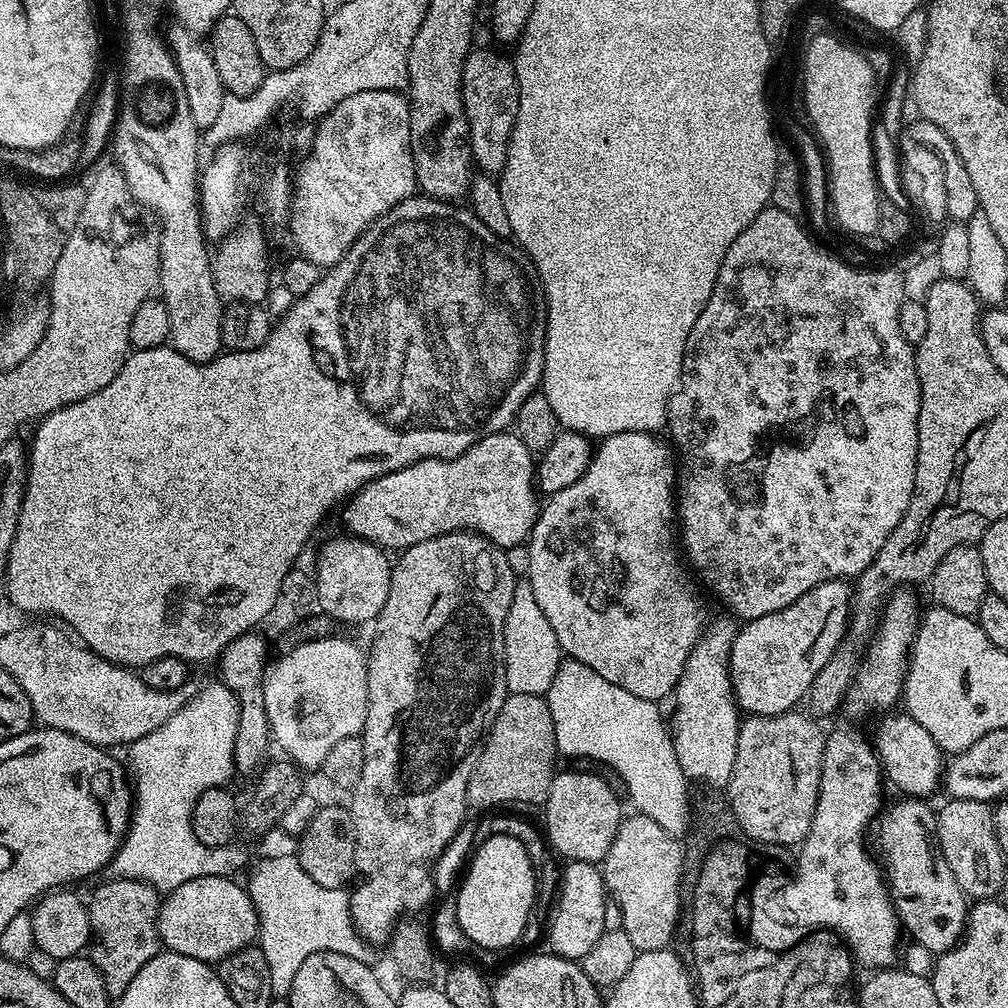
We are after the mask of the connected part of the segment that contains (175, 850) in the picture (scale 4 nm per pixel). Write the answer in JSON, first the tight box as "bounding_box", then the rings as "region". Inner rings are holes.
{"bounding_box":[108,682,253,894],"region":[[[215,682],[215,684],[207,683],[206,685],[203,685],[194,698],[190,699],[190,701],[182,709],[170,716],[170,718],[168,718],[164,724],[159,726],[159,728],[129,745],[128,752],[130,752],[130,762],[128,761],[128,770],[132,779],[133,789],[132,818],[128,825],[128,829],[125,832],[124,838],[121,840],[120,848],[113,856],[108,867],[109,873],[113,877],[116,877],[117,879],[146,881],[148,884],[152,884],[157,891],[167,894],[172,890],[177,889],[178,886],[182,886],[183,883],[193,881],[194,878],[230,878],[234,875],[237,875],[236,872],[242,869],[242,871],[245,871],[247,869],[247,866],[253,859],[248,845],[239,842],[239,840],[234,840],[231,844],[227,844],[224,847],[210,848],[206,846],[205,843],[198,841],[197,835],[194,834],[192,824],[194,806],[197,804],[197,802],[199,802],[201,795],[204,794],[208,789],[225,787],[229,783],[228,780],[236,774],[234,752],[236,734],[238,732],[239,712],[240,704],[235,693],[230,691],[230,689],[221,682]]]}

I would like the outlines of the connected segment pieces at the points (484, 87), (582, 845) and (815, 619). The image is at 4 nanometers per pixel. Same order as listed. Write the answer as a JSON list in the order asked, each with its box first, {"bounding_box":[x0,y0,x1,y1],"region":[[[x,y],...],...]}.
[{"bounding_box":[464,48,518,174],"region":[[[479,48],[464,59],[464,109],[468,115],[468,134],[475,163],[479,167],[481,164],[485,173],[499,174],[504,170],[510,134],[518,114],[518,78],[515,63],[509,57],[507,60],[488,48]]]},{"bounding_box":[542,771,622,864],"region":[[[557,771],[553,775],[542,811],[547,843],[555,851],[557,848],[564,855],[565,861],[581,860],[591,864],[603,861],[622,819],[620,800],[616,797],[615,790],[602,777],[595,776],[592,772]]]},{"bounding_box":[728,580,852,716],"region":[[[827,580],[818,586],[814,586],[806,594],[802,594],[794,602],[790,602],[790,606],[786,606],[782,610],[774,610],[774,614],[762,614],[762,618],[754,618],[747,621],[737,631],[734,638],[734,646],[730,646],[730,662],[728,663],[728,673],[732,679],[732,693],[736,699],[736,707],[741,713],[748,716],[777,716],[783,712],[791,712],[797,707],[796,704],[805,699],[808,695],[808,688],[814,682],[814,678],[818,674],[818,670],[822,670],[822,666],[826,666],[826,662],[830,662],[830,658],[834,654],[834,650],[839,646],[841,640],[844,639],[844,633],[848,631],[848,613],[852,607],[852,588],[842,580]]]}]

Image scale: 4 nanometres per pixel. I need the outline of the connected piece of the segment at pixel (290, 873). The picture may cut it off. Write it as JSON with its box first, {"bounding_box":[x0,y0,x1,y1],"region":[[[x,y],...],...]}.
{"bounding_box":[247,856,373,997],"region":[[[296,856],[257,859],[247,876],[248,896],[254,902],[260,919],[258,947],[262,954],[266,954],[266,962],[270,966],[273,997],[287,997],[298,974],[298,966],[302,966],[310,954],[337,952],[355,960],[371,961],[373,945],[356,928],[350,896],[344,888],[318,886],[318,882],[302,870]]]}

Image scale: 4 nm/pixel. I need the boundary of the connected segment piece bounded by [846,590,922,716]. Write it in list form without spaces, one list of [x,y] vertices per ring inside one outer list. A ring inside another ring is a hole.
[[[897,590],[884,604],[884,611],[876,625],[876,633],[872,635],[872,643],[868,645],[864,659],[859,665],[855,684],[848,689],[846,708],[856,716],[864,716],[867,712],[880,714],[885,710],[895,709],[892,707],[901,703],[904,675],[908,672],[908,657],[922,612],[922,607],[920,608],[912,592],[915,591]]]

